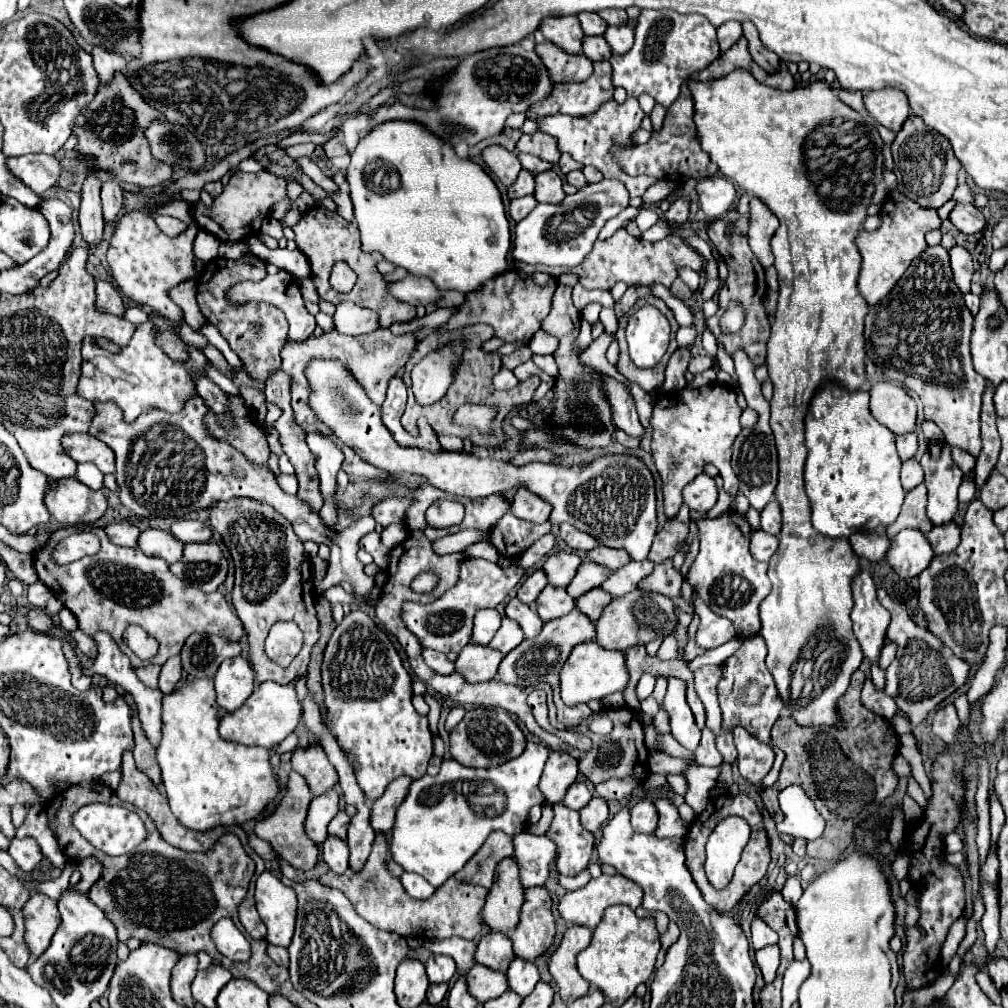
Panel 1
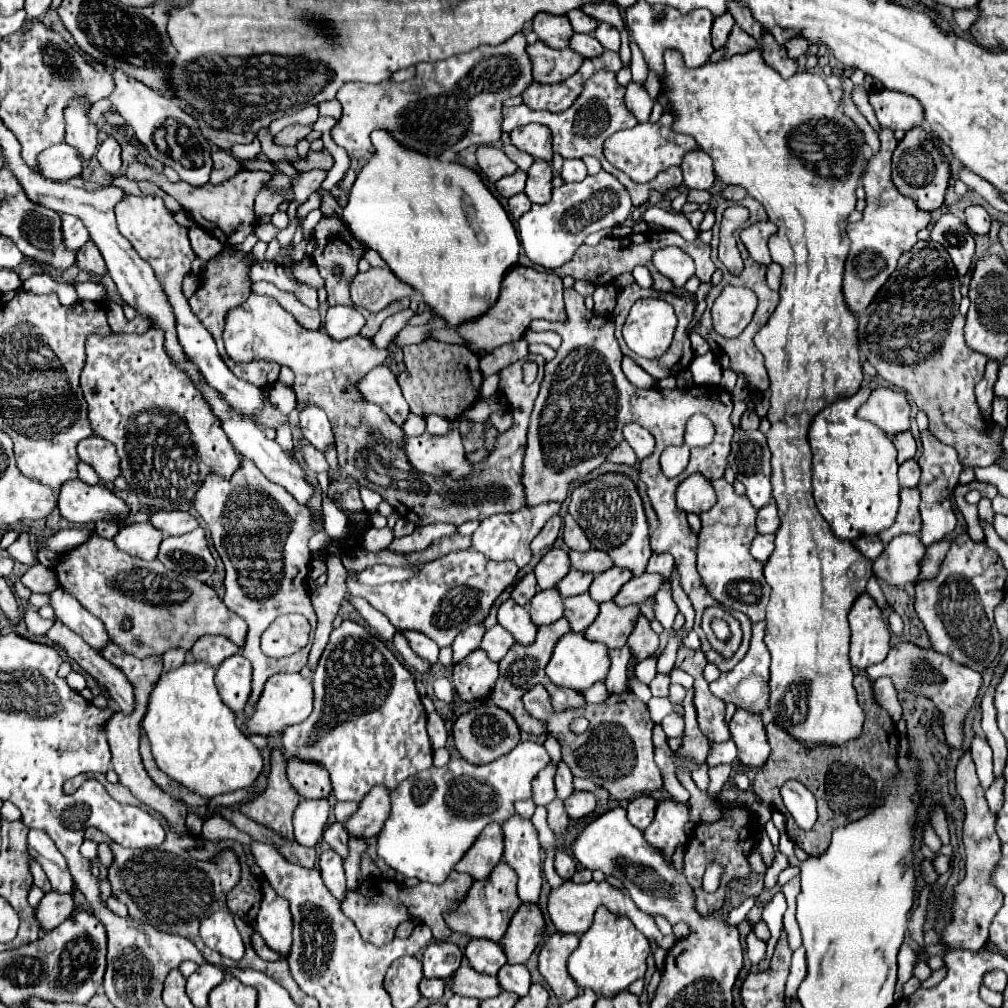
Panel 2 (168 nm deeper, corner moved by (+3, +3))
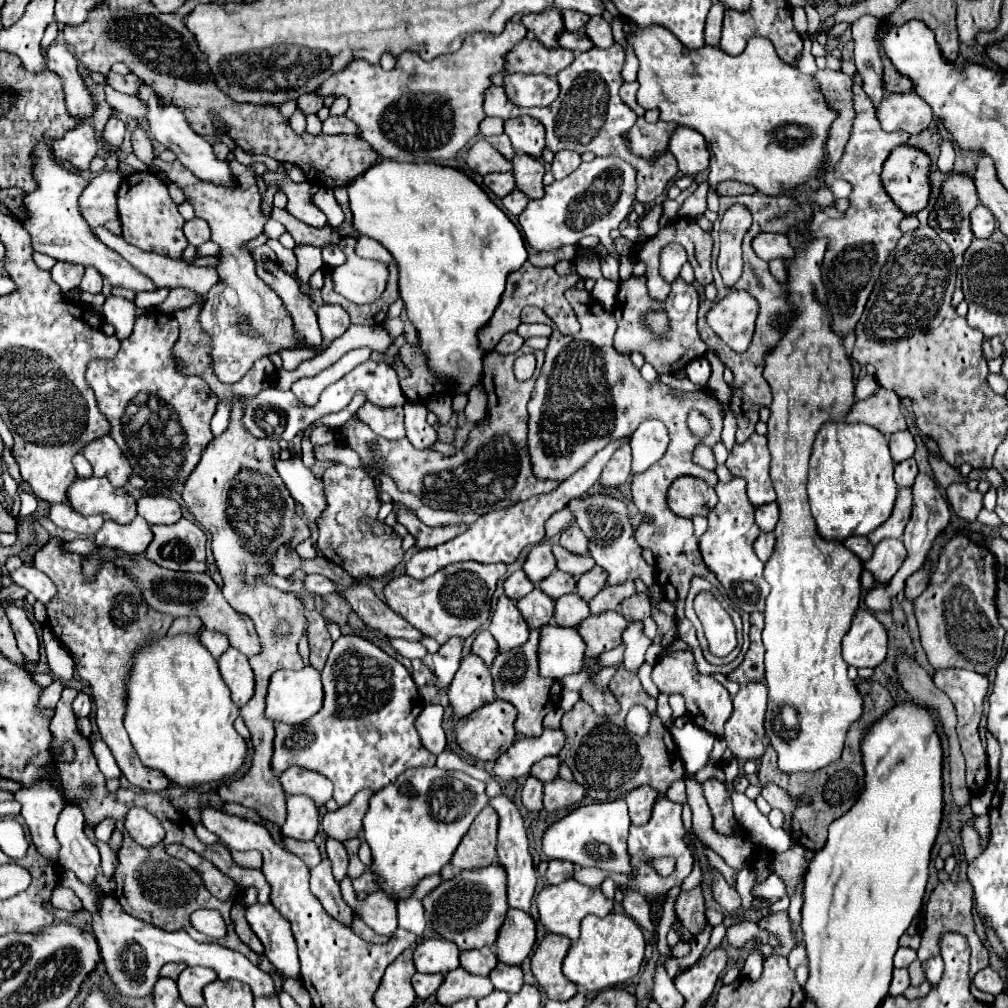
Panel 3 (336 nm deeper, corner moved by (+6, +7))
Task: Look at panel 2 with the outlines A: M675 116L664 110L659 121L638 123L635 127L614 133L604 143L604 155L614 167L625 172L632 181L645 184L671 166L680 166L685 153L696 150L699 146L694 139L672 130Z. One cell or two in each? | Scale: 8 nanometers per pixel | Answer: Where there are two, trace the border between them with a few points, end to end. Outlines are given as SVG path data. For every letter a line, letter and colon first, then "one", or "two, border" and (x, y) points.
A: one

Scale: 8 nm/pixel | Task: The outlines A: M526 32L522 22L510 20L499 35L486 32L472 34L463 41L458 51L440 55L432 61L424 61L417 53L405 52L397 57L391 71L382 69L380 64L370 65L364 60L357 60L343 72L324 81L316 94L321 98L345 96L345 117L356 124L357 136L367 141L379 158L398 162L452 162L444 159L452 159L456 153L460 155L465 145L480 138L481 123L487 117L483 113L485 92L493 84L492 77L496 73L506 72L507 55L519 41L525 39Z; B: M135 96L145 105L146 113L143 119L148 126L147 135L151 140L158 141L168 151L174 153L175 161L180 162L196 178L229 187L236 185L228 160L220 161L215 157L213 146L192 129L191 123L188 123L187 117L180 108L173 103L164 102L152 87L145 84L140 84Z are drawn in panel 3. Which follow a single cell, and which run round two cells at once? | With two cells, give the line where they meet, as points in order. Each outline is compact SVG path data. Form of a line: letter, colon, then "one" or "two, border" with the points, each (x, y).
A: one
B: one

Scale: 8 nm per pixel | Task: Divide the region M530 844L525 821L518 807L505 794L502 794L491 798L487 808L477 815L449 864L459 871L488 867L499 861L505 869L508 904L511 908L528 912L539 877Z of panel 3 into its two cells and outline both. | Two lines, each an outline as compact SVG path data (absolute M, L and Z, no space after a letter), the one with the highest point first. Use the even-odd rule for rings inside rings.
M505 794L491 798L489 805L495 809L497 817L499 817L497 860L505 869L508 904L511 908L528 912L535 895L534 890L539 875L535 868L536 863L532 858L533 853L530 851L531 843L526 831L525 821L518 807Z
M491 805L472 822L471 829L464 835L449 864L456 871L488 867L497 860L497 831L499 817Z

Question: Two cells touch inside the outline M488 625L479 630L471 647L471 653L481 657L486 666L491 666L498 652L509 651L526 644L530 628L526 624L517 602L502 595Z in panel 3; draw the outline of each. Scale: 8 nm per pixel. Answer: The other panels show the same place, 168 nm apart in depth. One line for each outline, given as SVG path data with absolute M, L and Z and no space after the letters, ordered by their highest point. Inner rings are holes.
M504 594L497 603L486 627L496 639L499 652L525 645L529 638L530 628L520 613L517 602Z
M483 627L476 634L477 637L472 643L471 653L475 653L476 656L481 657L486 666L491 666L499 652L498 643L487 627Z

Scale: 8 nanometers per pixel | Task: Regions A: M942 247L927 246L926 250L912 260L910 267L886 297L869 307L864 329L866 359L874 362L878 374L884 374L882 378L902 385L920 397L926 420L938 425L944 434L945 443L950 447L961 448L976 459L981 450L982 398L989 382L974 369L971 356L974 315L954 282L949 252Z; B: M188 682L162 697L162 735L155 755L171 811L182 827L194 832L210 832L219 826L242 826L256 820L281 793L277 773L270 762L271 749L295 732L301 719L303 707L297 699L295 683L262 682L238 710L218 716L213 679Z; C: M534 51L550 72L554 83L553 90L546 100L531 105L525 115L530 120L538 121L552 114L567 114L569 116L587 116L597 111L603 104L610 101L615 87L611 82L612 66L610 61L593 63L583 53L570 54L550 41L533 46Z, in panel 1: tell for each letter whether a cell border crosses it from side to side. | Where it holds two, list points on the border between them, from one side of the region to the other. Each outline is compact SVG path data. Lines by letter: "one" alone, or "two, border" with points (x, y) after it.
A: one
B: two, border (219, 716), (217, 731), (222, 738), (245, 745), (262, 745), (270, 749)
C: two, border (593, 63), (592, 71), (582, 81), (555, 83)

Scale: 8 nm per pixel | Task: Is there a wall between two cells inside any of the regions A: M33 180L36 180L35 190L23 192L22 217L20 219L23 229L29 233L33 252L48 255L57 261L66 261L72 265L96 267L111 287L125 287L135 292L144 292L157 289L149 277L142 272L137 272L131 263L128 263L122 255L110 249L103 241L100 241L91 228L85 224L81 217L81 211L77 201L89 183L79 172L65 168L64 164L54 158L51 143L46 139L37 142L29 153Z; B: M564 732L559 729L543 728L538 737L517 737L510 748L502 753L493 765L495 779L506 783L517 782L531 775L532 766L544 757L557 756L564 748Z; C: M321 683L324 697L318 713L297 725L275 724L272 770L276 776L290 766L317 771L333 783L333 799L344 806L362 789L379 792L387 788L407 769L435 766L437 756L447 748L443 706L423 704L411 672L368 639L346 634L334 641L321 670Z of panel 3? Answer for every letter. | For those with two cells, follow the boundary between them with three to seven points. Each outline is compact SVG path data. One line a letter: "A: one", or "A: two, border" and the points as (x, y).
A: one
B: one
C: two, border (424, 704), (415, 719), (415, 729), (421, 743), (429, 751), (437, 755)

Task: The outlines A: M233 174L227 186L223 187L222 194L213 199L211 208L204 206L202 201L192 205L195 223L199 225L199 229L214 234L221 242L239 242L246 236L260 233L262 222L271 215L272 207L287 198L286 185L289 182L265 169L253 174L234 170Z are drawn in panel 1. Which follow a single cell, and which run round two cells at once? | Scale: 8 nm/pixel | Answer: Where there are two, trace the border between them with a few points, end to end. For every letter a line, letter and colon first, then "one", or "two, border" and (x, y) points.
A: one

